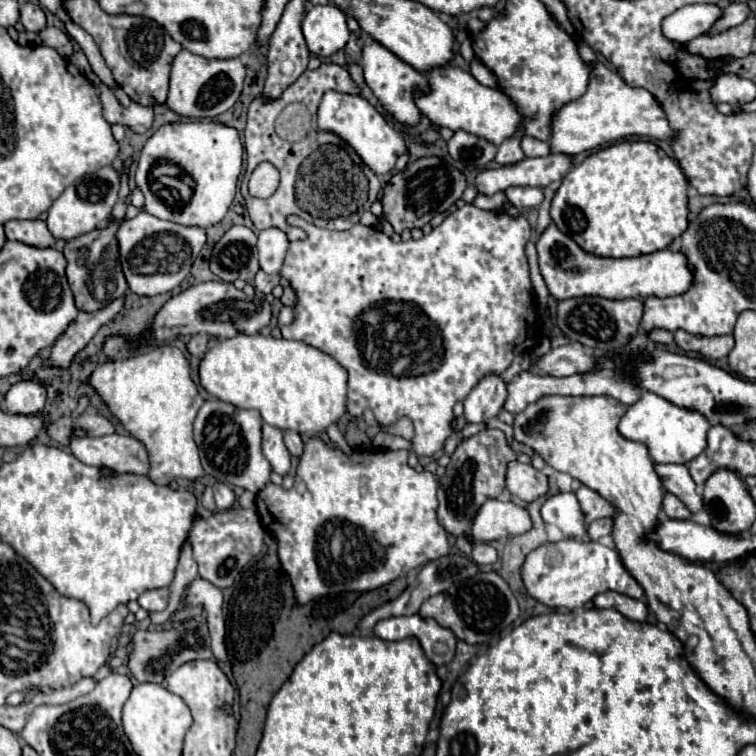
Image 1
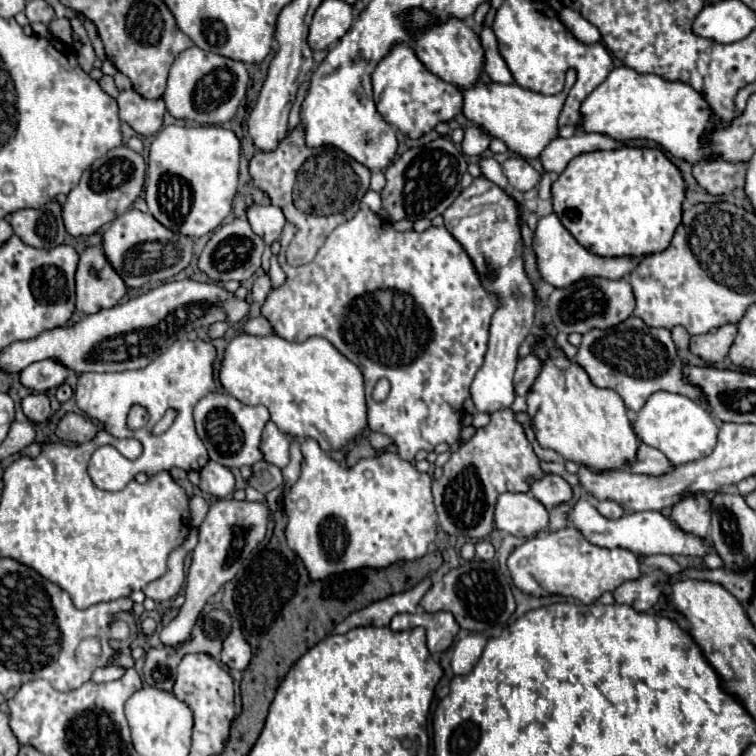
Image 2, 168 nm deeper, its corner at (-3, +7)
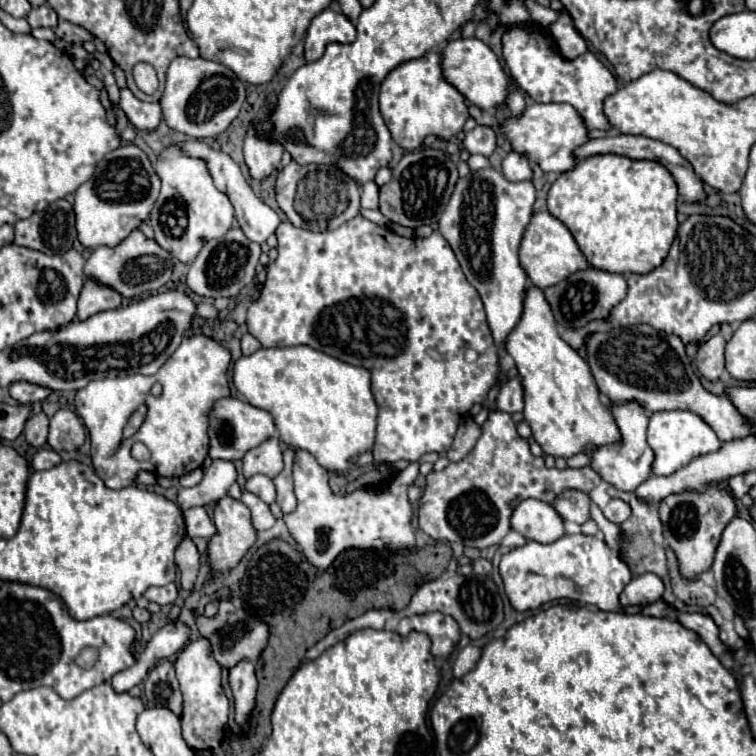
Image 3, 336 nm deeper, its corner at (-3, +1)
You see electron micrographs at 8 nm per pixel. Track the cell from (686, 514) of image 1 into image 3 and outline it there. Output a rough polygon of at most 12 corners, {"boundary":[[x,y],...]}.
{"boundary":[[711,484],[661,500],[659,520],[687,580],[711,568],[737,506]]}

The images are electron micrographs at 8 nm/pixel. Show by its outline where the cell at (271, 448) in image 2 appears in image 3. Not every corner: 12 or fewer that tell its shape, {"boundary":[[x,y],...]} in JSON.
{"boundary":[[279,440],[251,448],[241,462],[245,478],[283,470]]}

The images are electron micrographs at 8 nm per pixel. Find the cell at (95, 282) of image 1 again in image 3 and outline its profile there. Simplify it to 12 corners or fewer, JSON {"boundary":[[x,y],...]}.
{"boundary":[[87,278],[77,318],[121,306],[121,294]]}

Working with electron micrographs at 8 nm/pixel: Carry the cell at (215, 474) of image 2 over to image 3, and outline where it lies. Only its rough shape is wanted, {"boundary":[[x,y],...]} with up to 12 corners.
{"boundary":[[213,460],[203,480],[179,488],[177,504],[205,506],[237,480],[235,464]]}

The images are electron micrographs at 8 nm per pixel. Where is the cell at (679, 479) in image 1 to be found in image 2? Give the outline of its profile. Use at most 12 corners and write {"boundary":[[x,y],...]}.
{"boundary":[[639,446],[631,472],[663,476],[673,470],[667,456]]}

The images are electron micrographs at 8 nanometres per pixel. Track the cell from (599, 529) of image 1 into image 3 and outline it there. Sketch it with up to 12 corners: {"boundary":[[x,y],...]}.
{"boundary":[[619,498],[609,500],[603,514],[621,524],[631,516],[631,506]]}

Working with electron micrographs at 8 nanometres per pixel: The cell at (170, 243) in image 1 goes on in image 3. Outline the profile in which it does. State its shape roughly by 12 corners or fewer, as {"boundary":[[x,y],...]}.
{"boundary":[[141,230],[95,248],[87,278],[125,298],[171,280],[171,254]]}

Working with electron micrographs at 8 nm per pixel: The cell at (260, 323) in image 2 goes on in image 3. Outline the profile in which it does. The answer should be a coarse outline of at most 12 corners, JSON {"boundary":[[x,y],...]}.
{"boundary":[[255,336],[241,338],[241,350],[245,356],[261,348]]}

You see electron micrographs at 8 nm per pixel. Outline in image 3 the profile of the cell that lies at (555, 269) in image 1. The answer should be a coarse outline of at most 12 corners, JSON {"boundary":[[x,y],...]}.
{"boundary":[[533,212],[519,264],[543,290],[589,268],[571,232]]}

